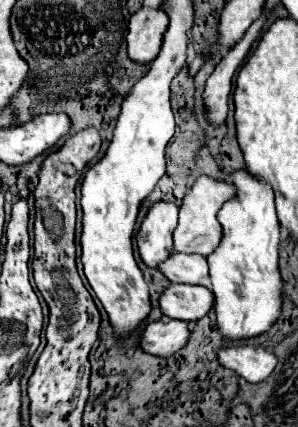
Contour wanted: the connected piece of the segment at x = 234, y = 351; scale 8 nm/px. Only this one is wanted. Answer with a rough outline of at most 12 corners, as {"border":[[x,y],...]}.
{"border":[[254,346],[222,348],[218,360],[248,382],[262,382],[278,358]]}

